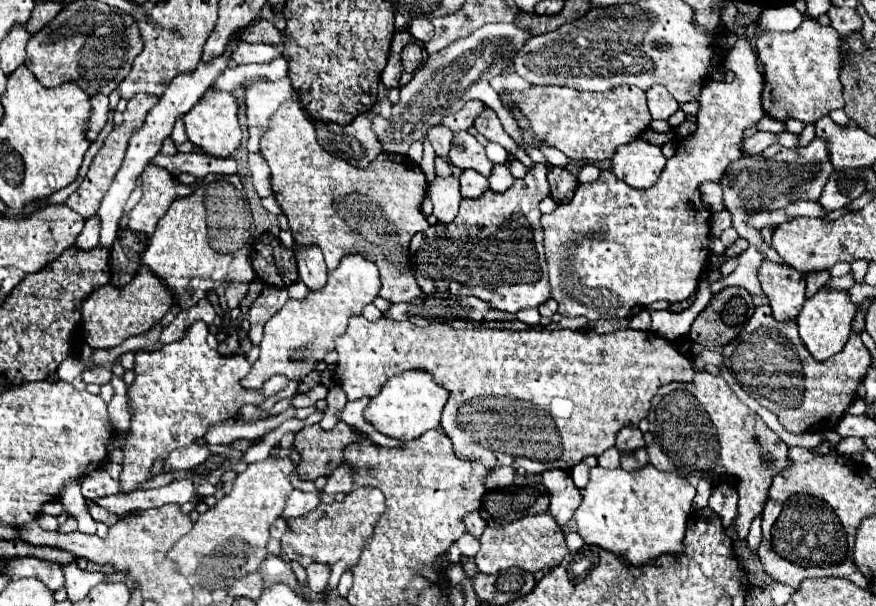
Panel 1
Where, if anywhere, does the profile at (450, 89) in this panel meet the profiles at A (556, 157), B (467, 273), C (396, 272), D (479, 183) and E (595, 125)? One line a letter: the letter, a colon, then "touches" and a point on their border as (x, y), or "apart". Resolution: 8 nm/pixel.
A: touches (544, 155)
B: touches (543, 164)
C: touches (394, 153)
D: apart
E: touches (524, 140)

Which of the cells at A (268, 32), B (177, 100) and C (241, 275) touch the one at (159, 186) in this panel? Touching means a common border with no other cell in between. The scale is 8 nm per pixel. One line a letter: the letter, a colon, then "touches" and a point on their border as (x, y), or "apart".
A: apart
B: touches (143, 169)
C: touches (168, 207)

